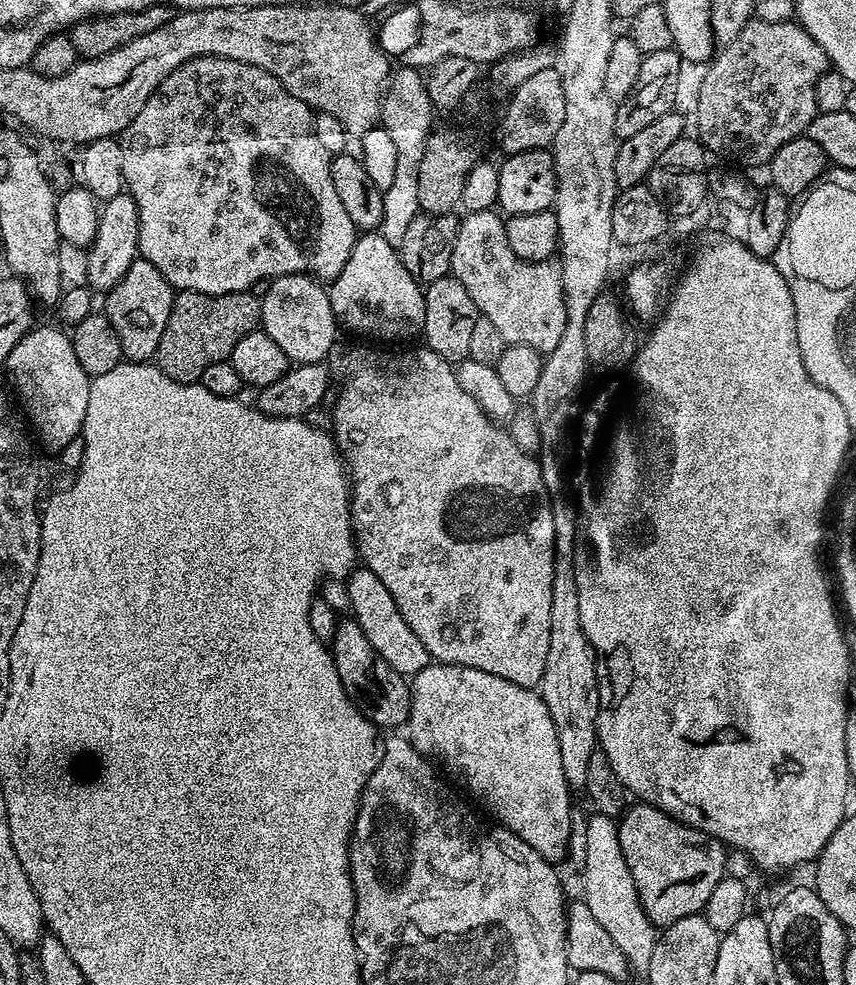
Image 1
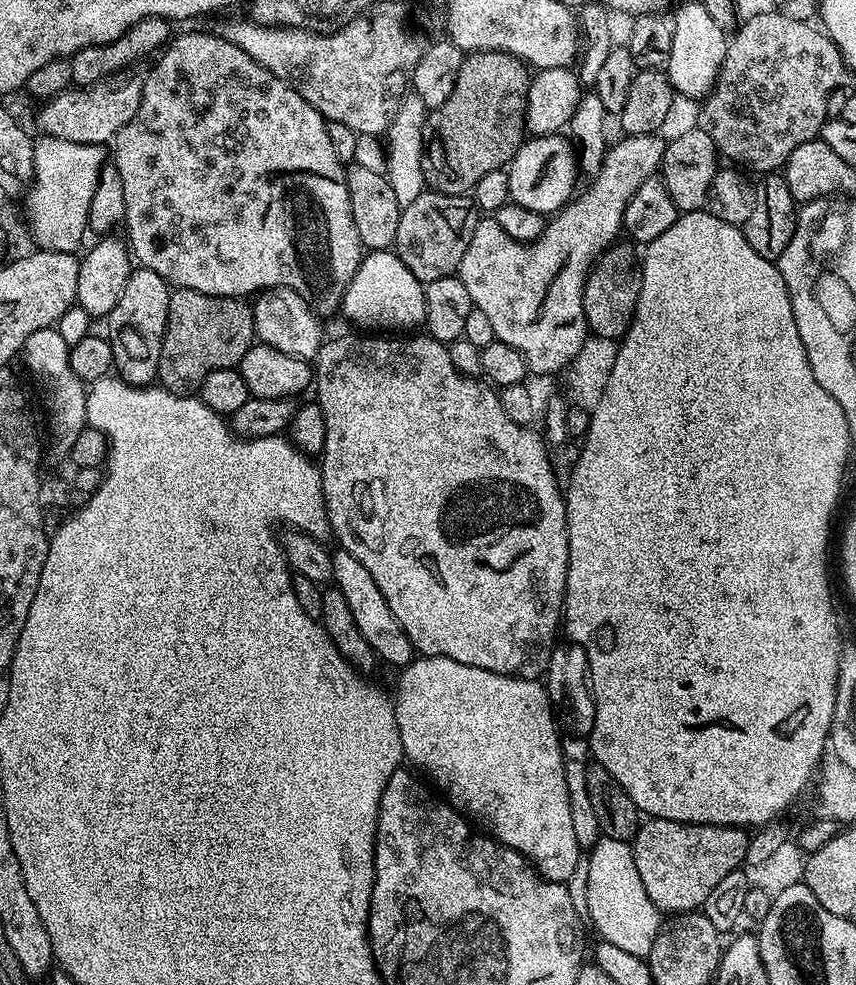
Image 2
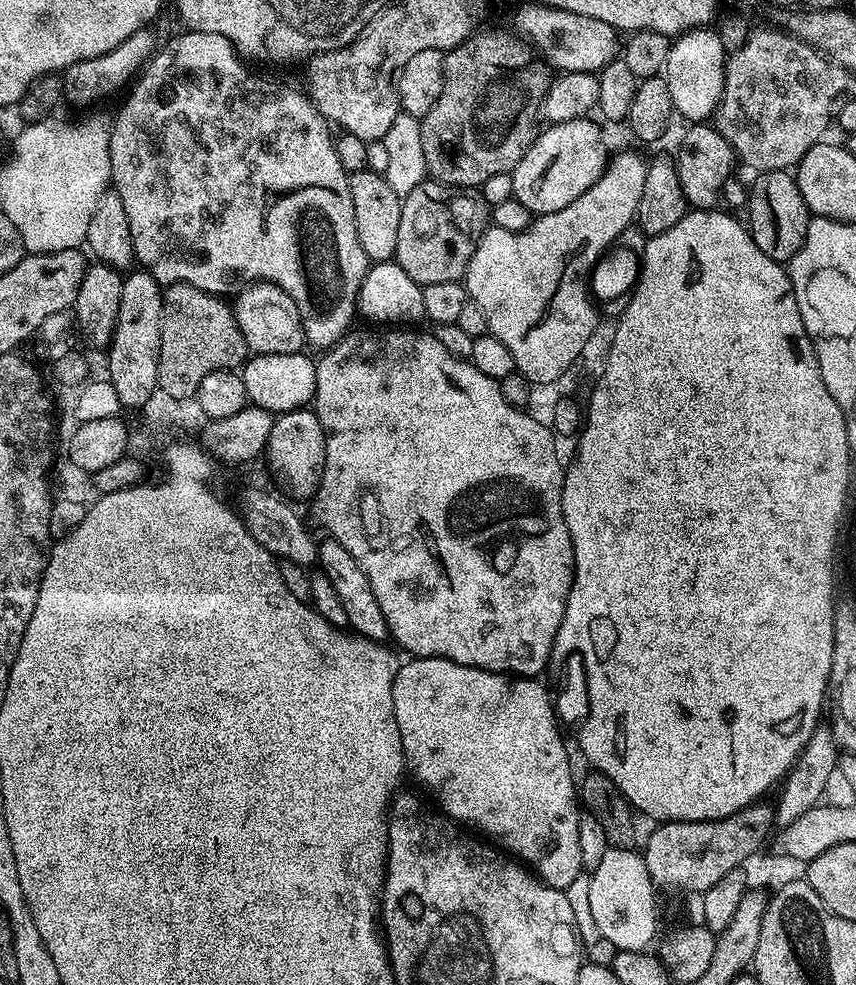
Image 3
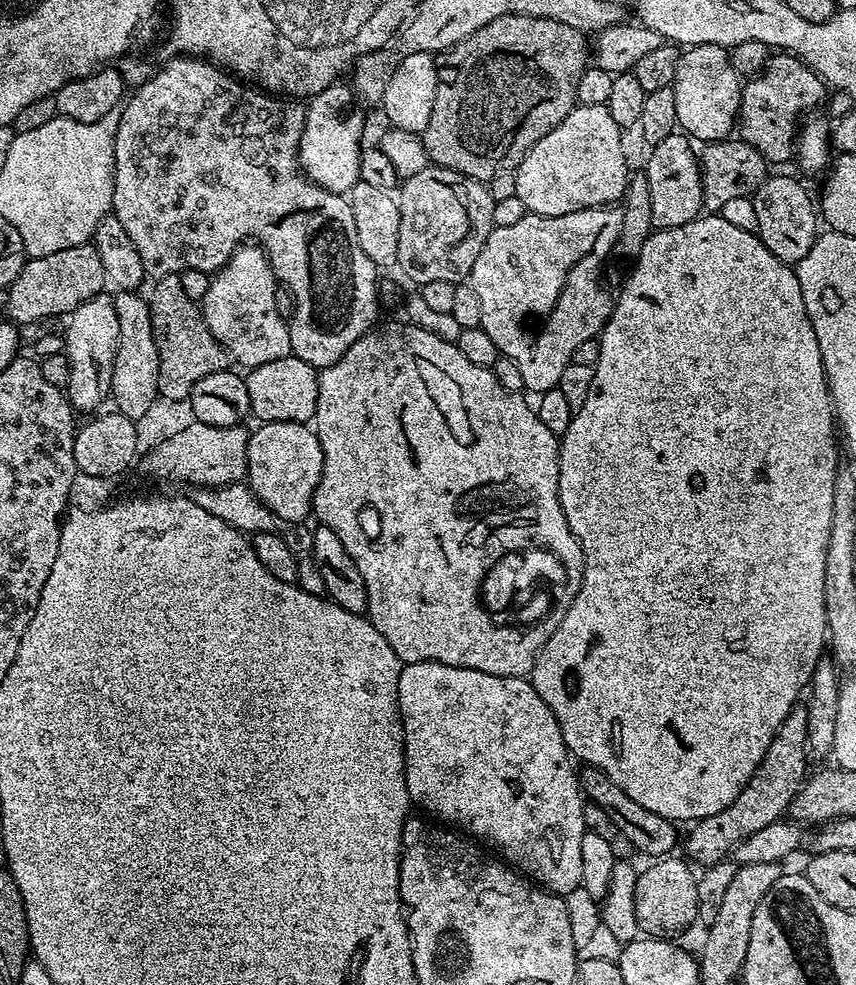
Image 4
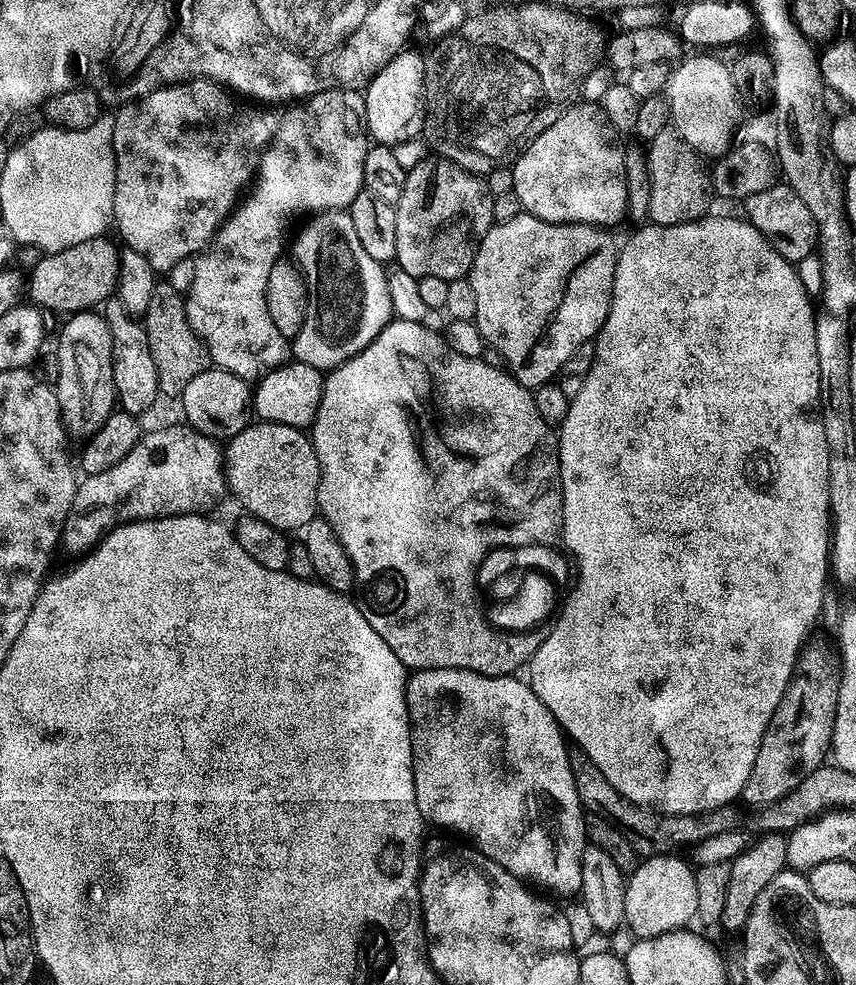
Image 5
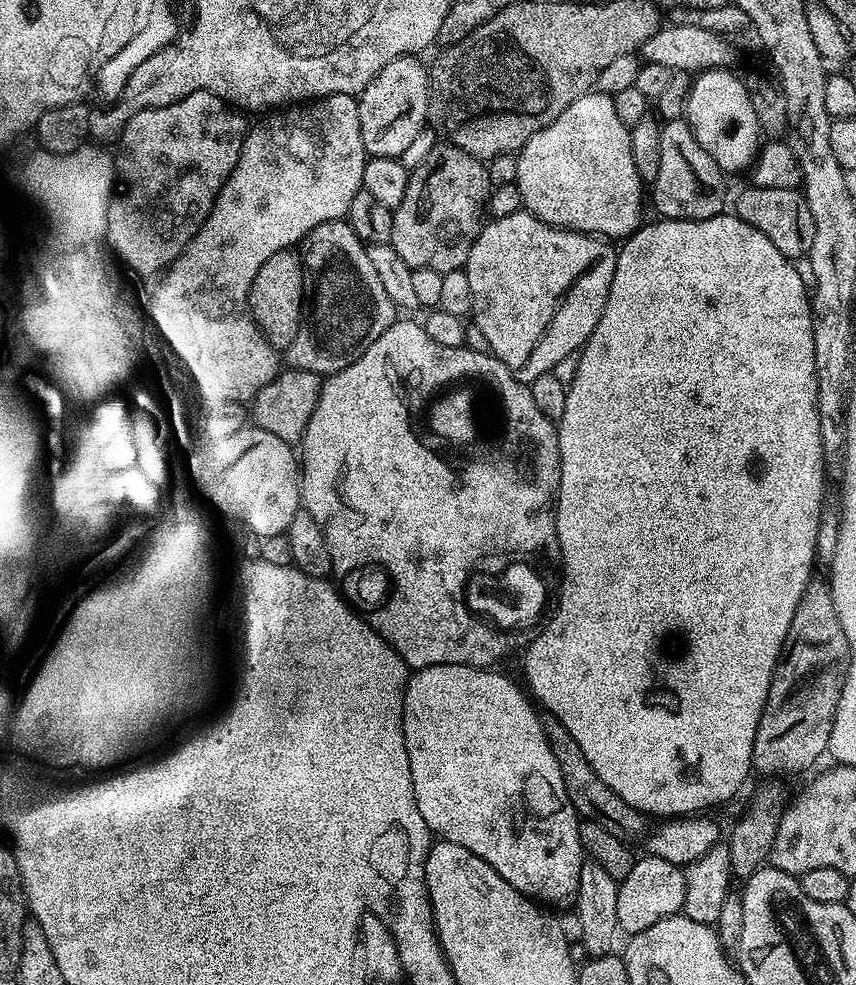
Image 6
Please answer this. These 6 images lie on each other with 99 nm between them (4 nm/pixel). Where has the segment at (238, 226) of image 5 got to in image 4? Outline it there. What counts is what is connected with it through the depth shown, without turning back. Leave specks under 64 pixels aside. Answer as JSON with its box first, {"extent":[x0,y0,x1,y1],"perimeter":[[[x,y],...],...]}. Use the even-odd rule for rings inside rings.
{"extent":[202,83,365,370],"perimeter":[[[335,83],[307,101],[304,129],[300,131],[300,171],[318,186],[346,194],[360,179],[360,150],[365,109],[345,83]],[[241,244],[209,280],[212,281],[202,299],[204,321],[210,326],[210,334],[214,334],[235,363],[237,360],[245,364],[245,369],[251,370],[266,362],[274,362],[274,358],[292,355],[289,321],[280,313],[280,304],[276,301],[278,281],[272,263],[259,244]]]}

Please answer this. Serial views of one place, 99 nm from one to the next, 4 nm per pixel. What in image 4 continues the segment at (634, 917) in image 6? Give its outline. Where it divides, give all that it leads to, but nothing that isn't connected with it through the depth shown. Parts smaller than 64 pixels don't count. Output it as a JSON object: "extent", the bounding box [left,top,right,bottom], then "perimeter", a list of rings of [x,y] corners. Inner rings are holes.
{"extent":[635,856,698,938],"perimeter":[[[667,856],[653,861],[638,875],[635,885],[635,914],[639,931],[652,938],[666,938],[686,929],[697,919],[698,878],[693,867],[678,856]]]}

